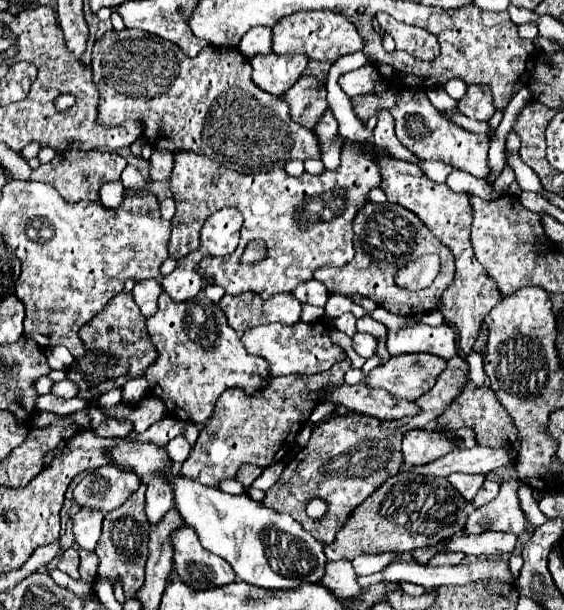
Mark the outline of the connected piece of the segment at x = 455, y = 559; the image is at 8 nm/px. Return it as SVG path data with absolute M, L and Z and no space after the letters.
M444 552L444 554L438 554L438 558L432 558L430 560L430 564L436 564L436 566L440 566L440 564L460 564L464 558L464 554L460 552L460 556L450 556L450 554L454 554L454 552Z

